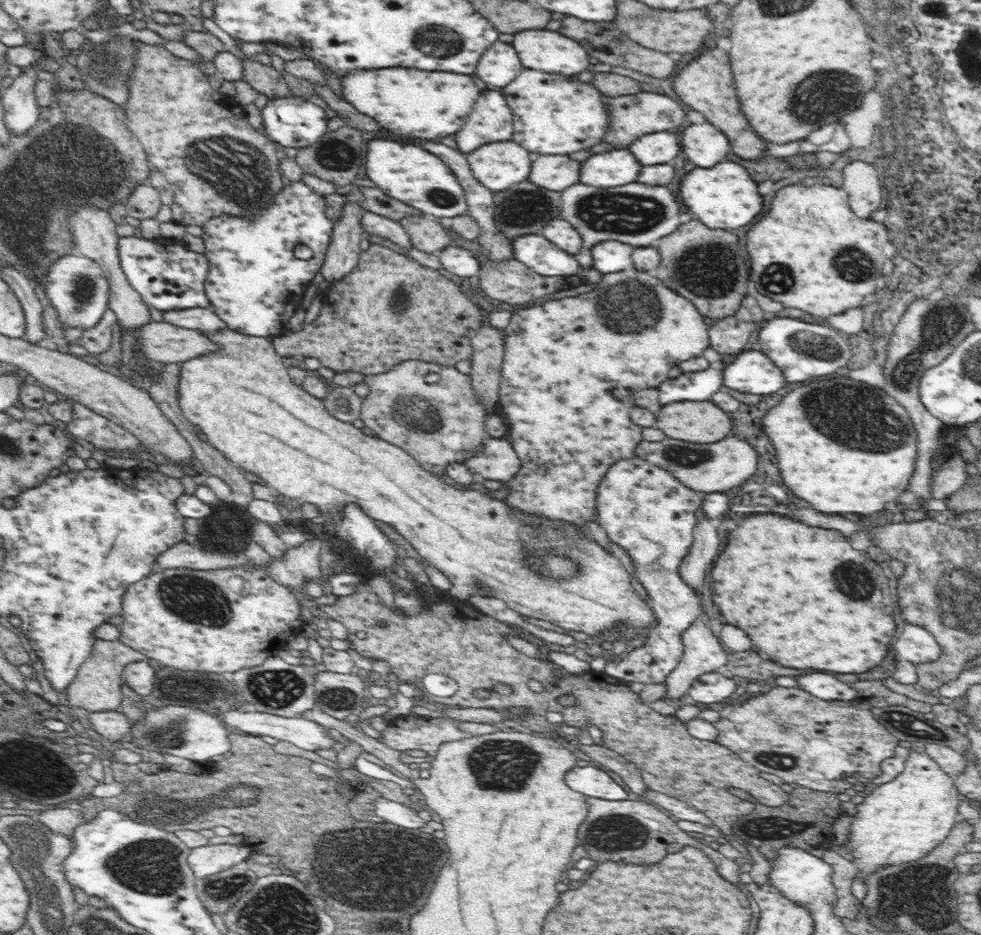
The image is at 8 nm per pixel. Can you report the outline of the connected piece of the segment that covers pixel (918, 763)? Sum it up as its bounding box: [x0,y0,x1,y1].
[844,751,962,902]

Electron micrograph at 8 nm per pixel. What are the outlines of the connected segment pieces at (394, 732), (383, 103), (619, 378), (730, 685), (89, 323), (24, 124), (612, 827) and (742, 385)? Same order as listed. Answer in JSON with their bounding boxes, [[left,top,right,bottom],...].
[[380,716,468,768],[341,68,480,140],[498,267,710,522],[687,671,741,706],[37,252,109,331],[2,62,45,134],[578,797,742,889],[722,351,787,397]]

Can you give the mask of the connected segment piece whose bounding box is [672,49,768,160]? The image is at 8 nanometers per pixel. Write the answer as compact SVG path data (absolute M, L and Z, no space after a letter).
M709 49L697 59L691 61L684 69L678 71L674 77L674 91L692 110L704 115L705 120L714 124L716 128L724 132L730 140L731 151L738 159L760 160L765 158L767 142L756 136L756 132L750 128L748 120L740 112L740 102L736 94L736 86L732 80L732 68L722 64Z

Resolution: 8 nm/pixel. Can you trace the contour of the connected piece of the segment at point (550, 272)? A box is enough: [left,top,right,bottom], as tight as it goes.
[512,234,581,278]

